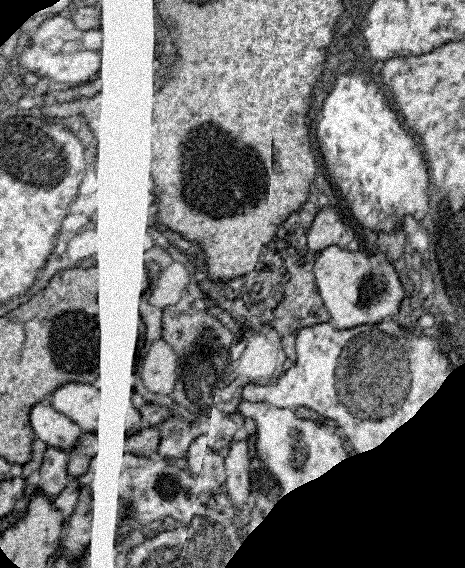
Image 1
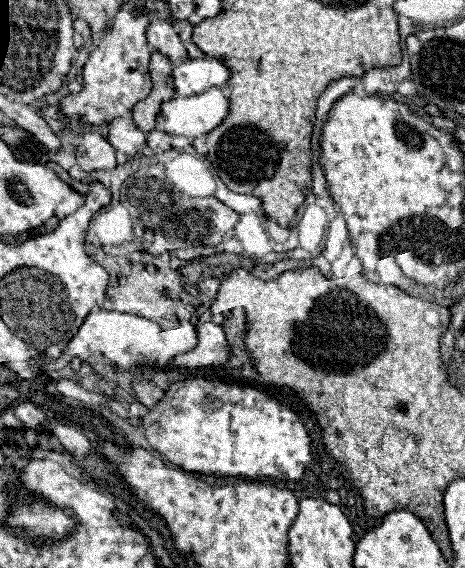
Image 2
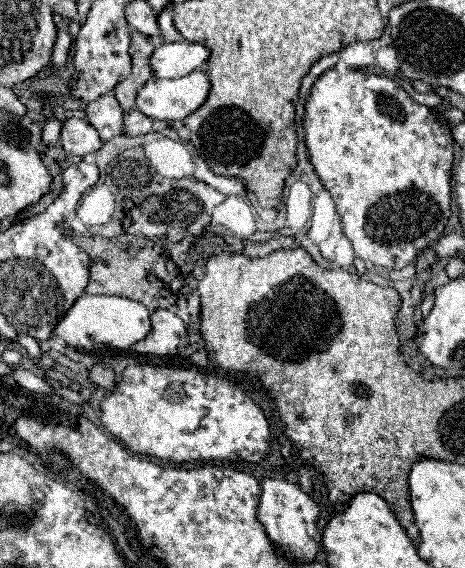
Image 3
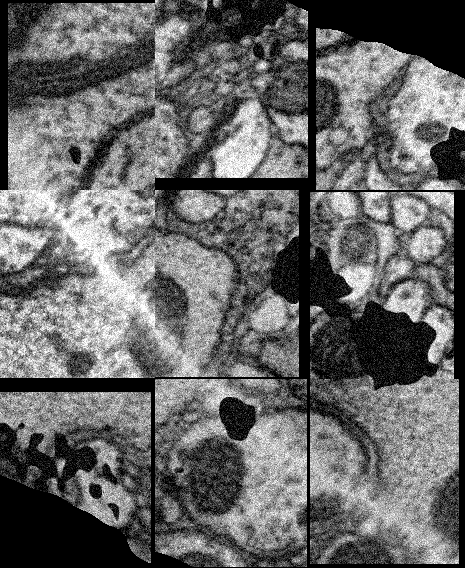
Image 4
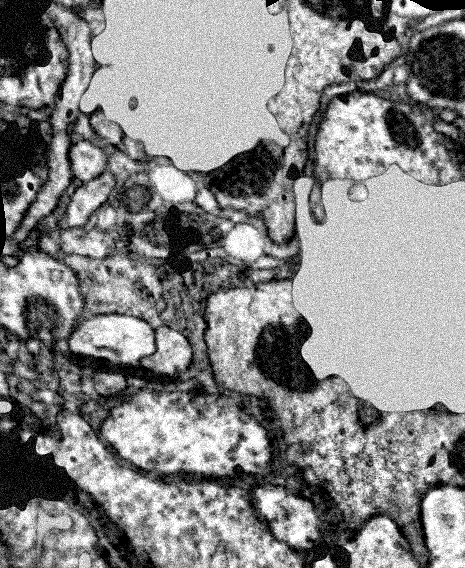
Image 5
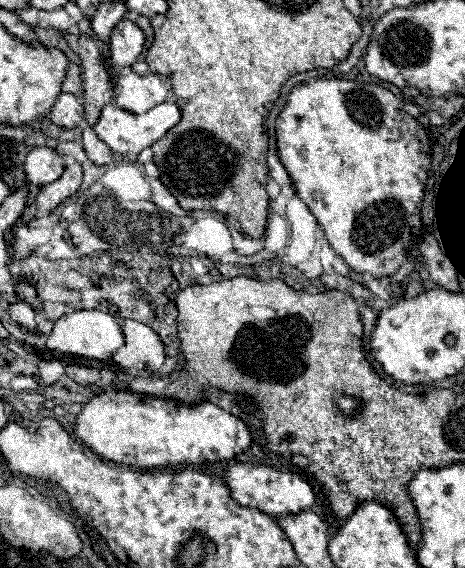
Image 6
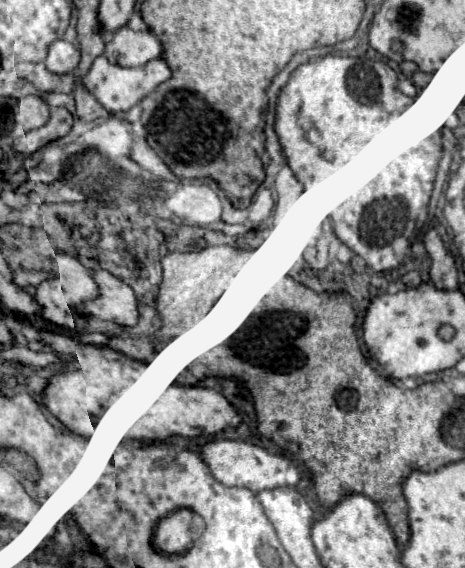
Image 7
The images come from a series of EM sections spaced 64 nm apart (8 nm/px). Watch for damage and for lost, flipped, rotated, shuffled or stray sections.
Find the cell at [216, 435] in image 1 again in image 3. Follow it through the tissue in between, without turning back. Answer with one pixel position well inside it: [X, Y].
[79, 138]

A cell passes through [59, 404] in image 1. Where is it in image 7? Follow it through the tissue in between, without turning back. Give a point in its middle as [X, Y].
[118, 90]

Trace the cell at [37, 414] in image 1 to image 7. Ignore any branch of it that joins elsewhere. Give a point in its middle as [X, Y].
[128, 48]

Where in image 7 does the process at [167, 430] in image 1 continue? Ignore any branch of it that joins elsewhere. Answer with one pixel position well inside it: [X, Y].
[63, 57]

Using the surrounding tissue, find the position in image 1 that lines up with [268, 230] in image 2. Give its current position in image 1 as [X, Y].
[161, 278]

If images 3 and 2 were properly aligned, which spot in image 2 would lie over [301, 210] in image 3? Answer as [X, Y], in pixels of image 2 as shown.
[312, 233]

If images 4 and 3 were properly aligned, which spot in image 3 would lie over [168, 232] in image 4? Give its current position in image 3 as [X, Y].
[199, 345]

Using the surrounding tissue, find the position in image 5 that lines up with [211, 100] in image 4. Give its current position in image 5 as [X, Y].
[91, 389]

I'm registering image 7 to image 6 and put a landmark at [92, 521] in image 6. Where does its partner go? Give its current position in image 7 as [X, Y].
[83, 514]

